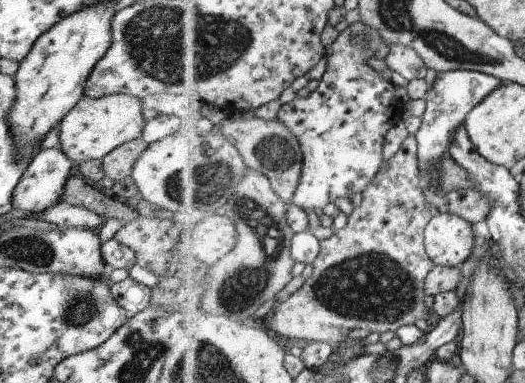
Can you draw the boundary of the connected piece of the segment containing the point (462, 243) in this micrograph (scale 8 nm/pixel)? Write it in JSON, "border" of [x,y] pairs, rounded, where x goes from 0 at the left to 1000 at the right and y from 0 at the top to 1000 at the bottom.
{"border":[[[836,554],[821,572],[810,598],[810,634],[830,695],[880,695],[895,676],[909,634],[899,585],[857,554]]]}

